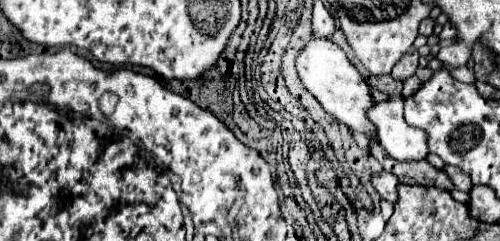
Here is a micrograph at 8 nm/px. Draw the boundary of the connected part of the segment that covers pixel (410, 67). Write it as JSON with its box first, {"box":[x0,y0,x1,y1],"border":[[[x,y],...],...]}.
{"box":[391,47,419,81],"border":[[[411,47],[407,51],[407,55],[403,55],[403,59],[399,59],[399,63],[395,63],[395,71],[391,71],[391,77],[397,81],[405,81],[407,77],[415,75],[417,65],[419,65],[419,51],[415,47]]]}

